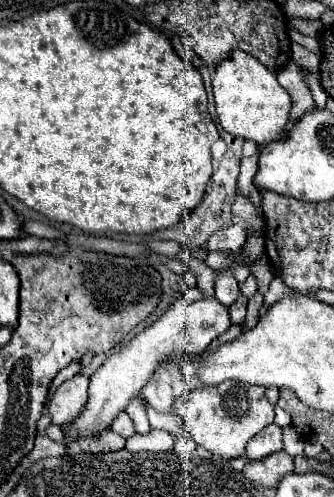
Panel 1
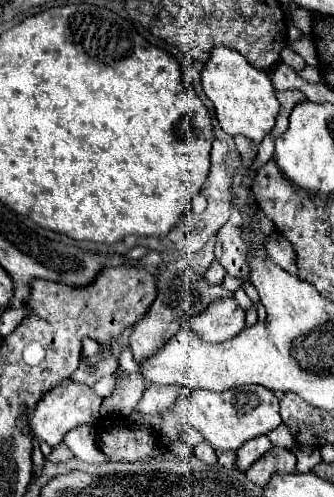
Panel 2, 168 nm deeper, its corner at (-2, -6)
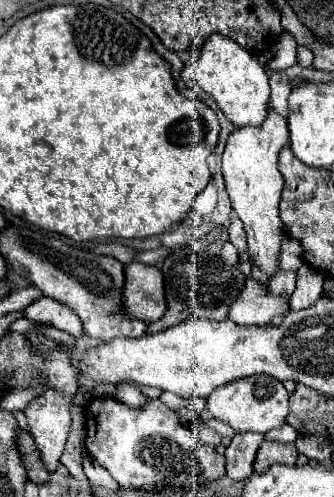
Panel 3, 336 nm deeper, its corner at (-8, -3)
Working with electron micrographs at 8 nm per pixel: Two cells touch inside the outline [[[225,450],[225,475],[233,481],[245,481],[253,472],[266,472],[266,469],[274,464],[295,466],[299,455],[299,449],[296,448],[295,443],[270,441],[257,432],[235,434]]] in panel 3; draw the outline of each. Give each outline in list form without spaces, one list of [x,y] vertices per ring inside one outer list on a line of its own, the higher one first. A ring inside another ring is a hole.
[[[257,432],[237,433],[225,451],[225,475],[245,481],[254,472],[253,465],[264,435]]]
[[[264,439],[253,465],[254,472],[263,473],[274,464],[285,464],[295,466],[299,455],[299,449],[295,443],[282,443]]]

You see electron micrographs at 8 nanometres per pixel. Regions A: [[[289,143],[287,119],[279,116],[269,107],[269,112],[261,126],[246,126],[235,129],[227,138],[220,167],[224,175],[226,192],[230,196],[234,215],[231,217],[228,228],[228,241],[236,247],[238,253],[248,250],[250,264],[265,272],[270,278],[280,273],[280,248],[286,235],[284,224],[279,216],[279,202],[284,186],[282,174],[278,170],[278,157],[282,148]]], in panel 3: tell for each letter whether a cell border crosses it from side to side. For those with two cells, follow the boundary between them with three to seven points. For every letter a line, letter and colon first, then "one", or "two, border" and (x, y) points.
A: two, border (233, 215), (243, 225), (247, 248)

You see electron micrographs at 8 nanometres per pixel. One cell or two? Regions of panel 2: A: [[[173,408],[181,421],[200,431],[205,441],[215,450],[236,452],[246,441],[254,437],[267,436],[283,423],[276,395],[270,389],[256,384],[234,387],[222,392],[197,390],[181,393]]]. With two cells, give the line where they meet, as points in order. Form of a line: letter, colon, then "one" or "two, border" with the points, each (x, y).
A: one

